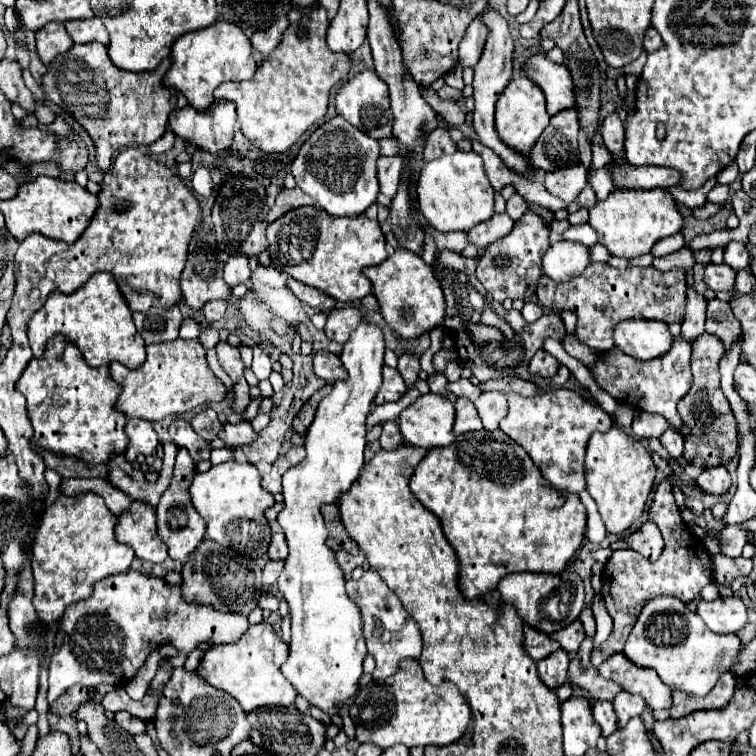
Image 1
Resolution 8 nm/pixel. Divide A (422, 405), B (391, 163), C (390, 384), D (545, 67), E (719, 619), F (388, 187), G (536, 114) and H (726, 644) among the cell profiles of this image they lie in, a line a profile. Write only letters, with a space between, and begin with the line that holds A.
A
B F
C
D
E
G
H

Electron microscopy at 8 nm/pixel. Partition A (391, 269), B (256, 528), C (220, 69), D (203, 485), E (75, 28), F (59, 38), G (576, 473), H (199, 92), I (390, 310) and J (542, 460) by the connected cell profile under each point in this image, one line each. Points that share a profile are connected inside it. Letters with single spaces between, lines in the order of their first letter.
A I
B D
C H
E
F
G J

